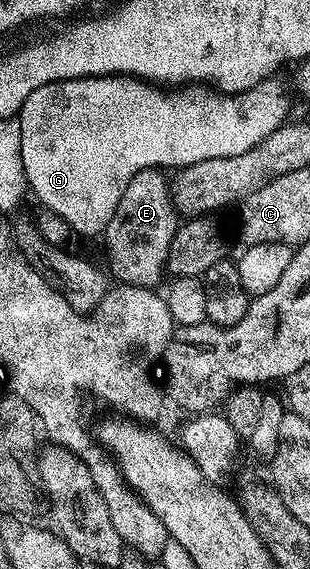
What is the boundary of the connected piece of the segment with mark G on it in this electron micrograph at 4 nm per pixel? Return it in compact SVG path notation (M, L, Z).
M101 74L95 78L70 78L66 82L44 84L44 88L36 88L36 92L32 92L32 96L28 96L28 100L24 100L22 111L16 115L16 121L20 128L20 160L24 164L26 185L32 194L34 190L35 196L42 201L41 205L45 209L59 213L71 225L75 235L101 235L105 231L106 220L112 216L112 212L116 212L116 204L120 204L120 196L124 196L124 188L128 188L128 180L132 180L132 176L136 176L136 172L167 168L166 166L181 168L200 164L200 160L216 160L220 156L240 156L240 152L248 152L248 148L256 148L260 144L260 140L272 136L272 132L279 130L291 117L291 114L290 98L286 95L286 86L276 77L266 77L262 82L237 92L223 92L221 89L211 88L206 84L186 84L181 87L183 90L166 91L161 90L163 87L153 81L143 80L141 77L128 74Z

